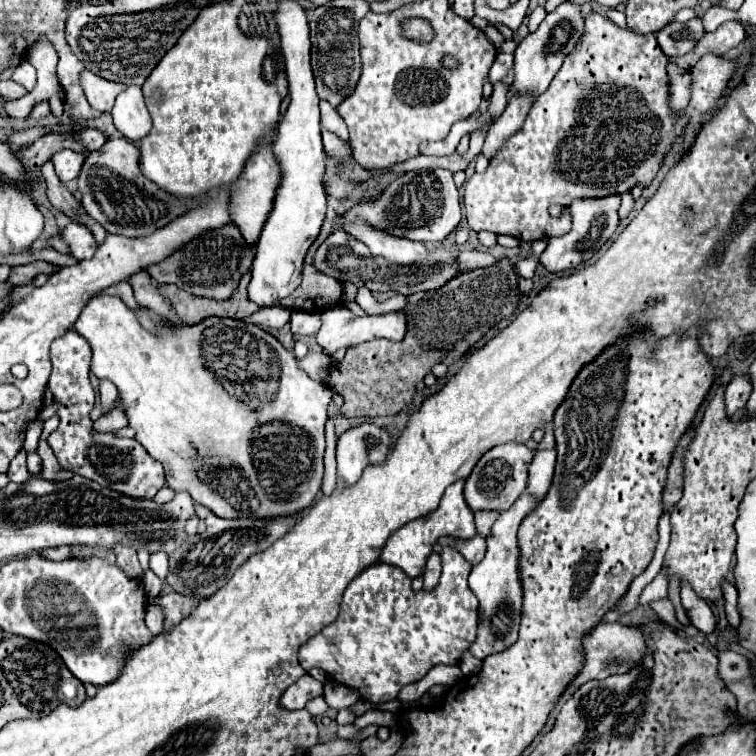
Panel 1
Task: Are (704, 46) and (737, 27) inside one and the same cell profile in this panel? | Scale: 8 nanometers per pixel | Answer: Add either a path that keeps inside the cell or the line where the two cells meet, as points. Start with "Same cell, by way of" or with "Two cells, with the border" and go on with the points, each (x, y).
Same cell, by way of (714, 43), (724, 29)

